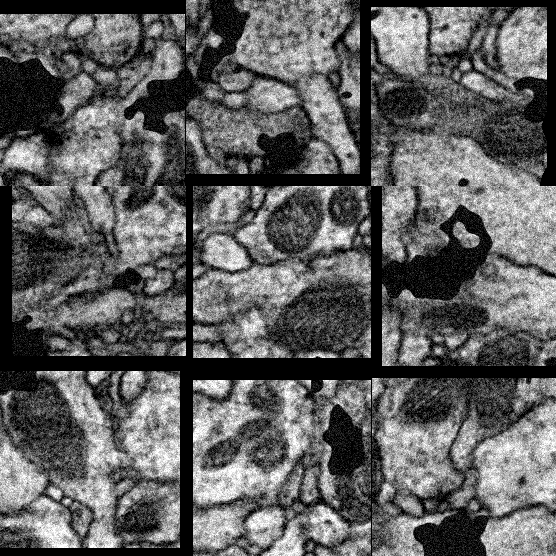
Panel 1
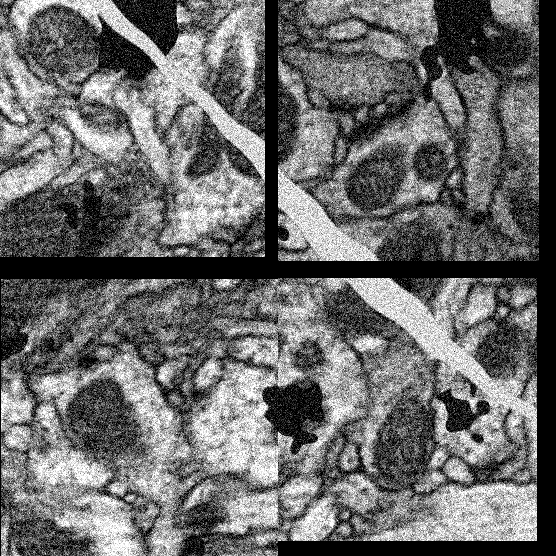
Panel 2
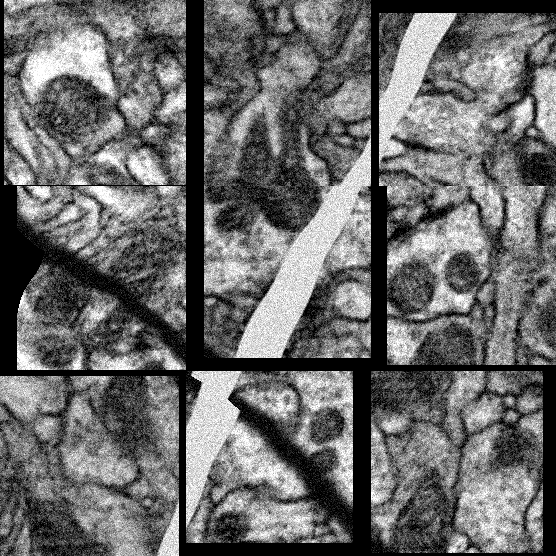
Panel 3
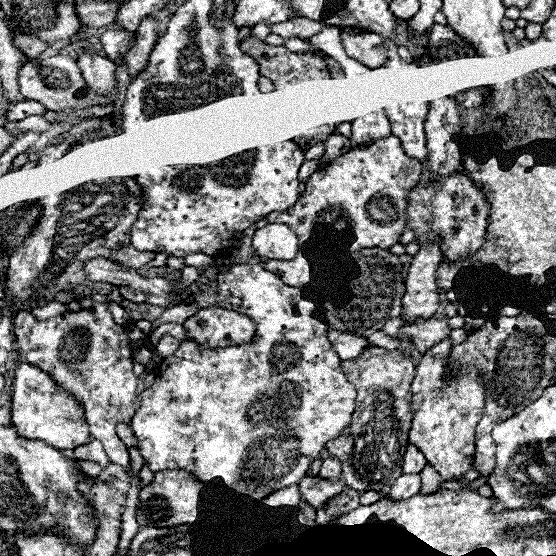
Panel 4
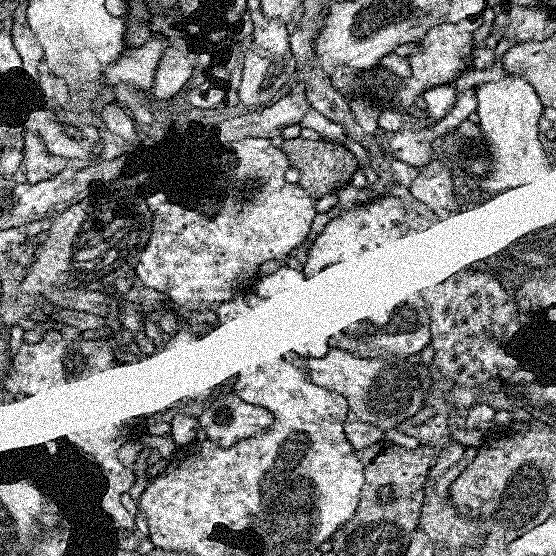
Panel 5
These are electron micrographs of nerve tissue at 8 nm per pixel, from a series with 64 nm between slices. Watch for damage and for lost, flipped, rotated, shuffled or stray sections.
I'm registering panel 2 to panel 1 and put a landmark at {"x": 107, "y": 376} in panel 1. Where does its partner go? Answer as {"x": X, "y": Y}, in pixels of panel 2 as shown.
{"x": 180, "y": 372}

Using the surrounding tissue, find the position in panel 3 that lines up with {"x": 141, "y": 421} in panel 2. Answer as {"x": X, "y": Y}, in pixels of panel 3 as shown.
{"x": 164, "y": 423}

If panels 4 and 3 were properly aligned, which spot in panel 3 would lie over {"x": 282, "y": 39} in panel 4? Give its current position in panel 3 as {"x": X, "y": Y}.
{"x": 356, "y": 141}

